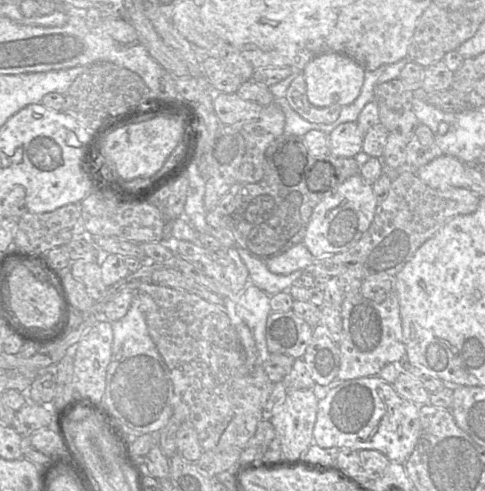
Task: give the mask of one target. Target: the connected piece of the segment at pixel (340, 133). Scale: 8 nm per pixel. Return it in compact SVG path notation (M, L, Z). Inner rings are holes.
M345 122L328 134L329 153L336 157L355 158L362 151L364 134L357 122Z

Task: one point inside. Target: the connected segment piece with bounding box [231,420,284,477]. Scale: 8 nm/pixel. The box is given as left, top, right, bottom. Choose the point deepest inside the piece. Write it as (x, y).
(265, 447)

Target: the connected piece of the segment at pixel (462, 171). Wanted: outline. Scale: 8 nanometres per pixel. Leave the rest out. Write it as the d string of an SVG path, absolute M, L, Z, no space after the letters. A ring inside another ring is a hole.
M441 155L419 168L416 174L433 189L468 188L467 165L453 156Z

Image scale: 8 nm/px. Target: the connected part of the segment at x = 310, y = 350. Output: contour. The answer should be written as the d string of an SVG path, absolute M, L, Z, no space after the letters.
M323 325L313 328L302 357L317 386L331 386L340 368L340 350L330 331Z

